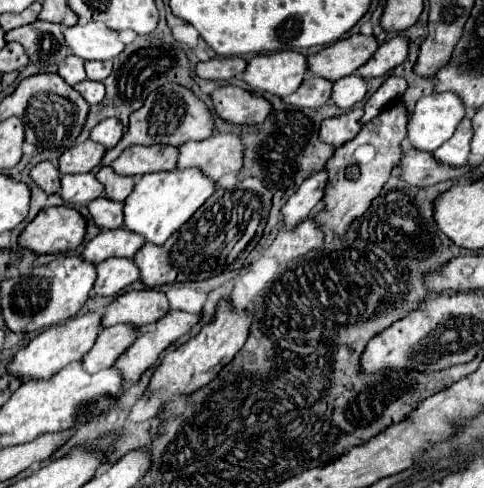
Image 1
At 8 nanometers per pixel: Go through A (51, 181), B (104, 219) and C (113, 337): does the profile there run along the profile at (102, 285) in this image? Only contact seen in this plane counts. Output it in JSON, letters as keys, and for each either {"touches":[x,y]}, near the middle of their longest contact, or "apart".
{"A":"apart","B":"apart","C":"apart"}

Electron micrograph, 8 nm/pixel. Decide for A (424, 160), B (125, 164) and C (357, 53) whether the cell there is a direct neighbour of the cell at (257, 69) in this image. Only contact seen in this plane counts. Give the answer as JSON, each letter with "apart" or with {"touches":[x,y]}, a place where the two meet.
{"A":"apart","B":"apart","C":{"touches":[306,64]}}

